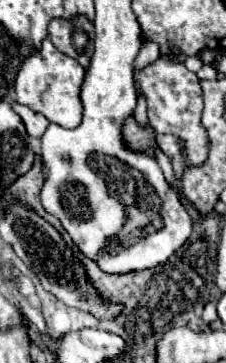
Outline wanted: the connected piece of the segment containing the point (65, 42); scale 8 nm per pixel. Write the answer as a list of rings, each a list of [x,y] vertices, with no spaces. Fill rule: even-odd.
[[[51,19],[49,21],[49,39],[59,51],[67,53],[69,57],[77,59],[83,67],[87,67],[89,59],[91,59],[91,53],[75,49],[75,45],[73,45],[73,29],[85,31],[85,25],[79,25],[79,19]]]

